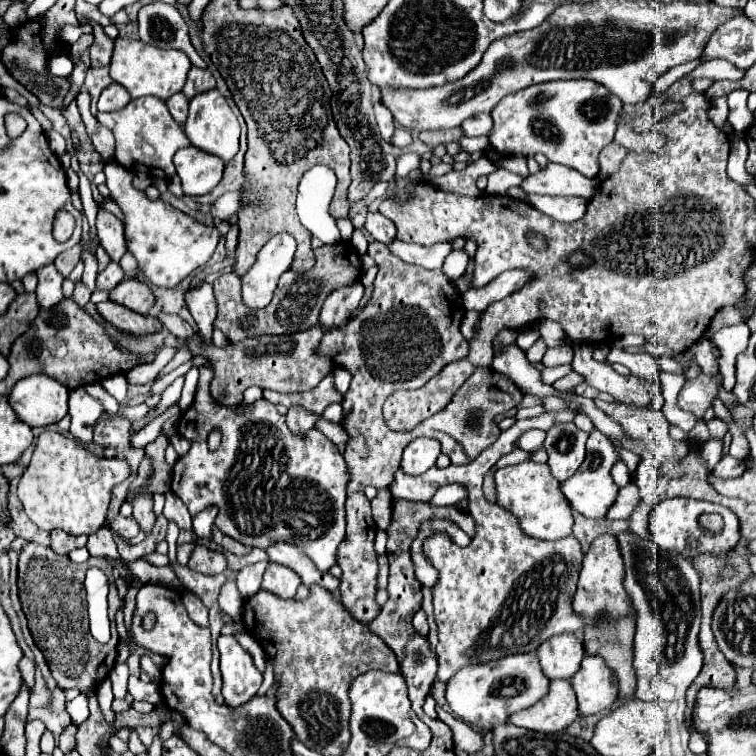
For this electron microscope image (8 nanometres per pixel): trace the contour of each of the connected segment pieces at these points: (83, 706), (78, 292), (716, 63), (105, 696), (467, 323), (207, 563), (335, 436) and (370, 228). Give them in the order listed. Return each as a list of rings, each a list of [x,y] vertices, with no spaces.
[[[80,693],[76,699],[72,699],[72,701],[68,703],[66,709],[68,709],[74,725],[86,721],[86,717],[90,715],[90,711],[88,711],[88,695],[86,695],[86,693]]]
[[[78,281],[78,283],[76,283],[76,289],[74,289],[72,299],[76,301],[76,305],[78,305],[78,307],[84,307],[84,305],[90,301],[90,291],[88,291],[88,289]]]
[[[712,59],[708,63],[702,63],[698,65],[694,71],[690,71],[688,75],[684,75],[688,79],[698,79],[698,77],[706,77],[706,79],[712,79],[712,81],[724,81],[724,79],[730,79],[730,81],[738,81],[740,77],[744,77],[744,71],[736,69],[732,63],[724,61],[724,59]]]
[[[106,677],[98,689],[96,689],[96,695],[98,695],[98,705],[102,709],[102,715],[104,719],[112,725],[116,721],[116,713],[112,711],[112,701],[114,701],[114,695],[112,695],[112,683],[110,683],[110,677]]]
[[[466,311],[464,313],[464,319],[462,319],[462,327],[460,327],[460,331],[462,331],[462,335],[470,341],[470,337],[474,337],[476,333],[478,333],[478,329],[476,329],[476,325],[478,325],[478,319],[480,317],[480,311]]]
[[[196,545],[188,567],[202,575],[218,575],[226,569],[226,555],[218,549],[210,549],[204,545]]]
[[[320,419],[316,425],[316,429],[320,429],[334,445],[338,445],[338,449],[344,453],[344,447],[346,447],[346,441],[348,441],[348,433],[344,433],[344,429],[340,429],[340,425],[336,423],[330,423],[326,419]]]
[[[368,213],[368,217],[366,217],[366,231],[376,239],[376,241],[380,241],[380,243],[386,243],[386,245],[390,245],[392,241],[394,241],[394,237],[396,237],[396,229],[394,229],[394,223],[388,219],[388,217],[384,217],[384,215],[380,215],[380,213]]]

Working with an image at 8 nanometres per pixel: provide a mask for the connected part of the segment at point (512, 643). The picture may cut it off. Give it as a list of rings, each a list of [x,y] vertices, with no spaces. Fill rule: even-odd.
[[[568,401],[570,411],[562,411],[562,413],[546,413],[534,419],[524,419],[524,421],[516,421],[510,429],[502,431],[502,435],[498,437],[498,441],[494,445],[490,445],[488,449],[484,449],[472,463],[456,467],[450,465],[446,469],[440,467],[430,467],[426,473],[422,475],[406,475],[402,469],[398,469],[394,475],[394,483],[390,485],[390,492],[394,499],[406,499],[410,501],[429,501],[436,491],[448,483],[462,483],[468,489],[468,501],[470,501],[470,515],[476,521],[476,535],[470,541],[468,547],[458,547],[448,535],[444,533],[432,533],[430,537],[424,539],[422,551],[424,557],[434,565],[434,569],[438,571],[438,581],[432,587],[432,605],[434,605],[434,619],[438,625],[438,645],[436,645],[436,653],[438,653],[438,673],[436,673],[436,681],[448,681],[458,667],[462,665],[470,665],[470,663],[482,663],[482,661],[490,661],[490,659],[498,659],[498,657],[506,657],[506,655],[514,655],[514,653],[532,653],[536,651],[546,639],[560,635],[560,633],[576,633],[584,629],[584,619],[582,615],[578,615],[572,609],[572,597],[576,593],[576,581],[578,581],[578,573],[582,567],[582,547],[580,541],[574,535],[562,537],[558,541],[540,541],[536,537],[526,535],[520,525],[518,525],[518,517],[514,513],[508,513],[508,509],[502,509],[498,503],[490,503],[484,497],[482,491],[482,479],[484,473],[506,453],[516,449],[516,441],[518,437],[528,431],[528,429],[542,429],[548,431],[554,423],[568,423],[574,419],[574,403]]]

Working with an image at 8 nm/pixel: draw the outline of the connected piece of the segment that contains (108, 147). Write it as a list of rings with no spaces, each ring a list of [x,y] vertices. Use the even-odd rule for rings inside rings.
[[[80,93],[80,95],[76,97],[76,101],[78,101],[78,107],[82,109],[82,119],[84,119],[88,137],[92,139],[96,151],[102,155],[102,159],[104,159],[106,163],[114,161],[114,135],[110,135],[110,131],[108,131],[106,127],[98,125],[96,117],[88,111],[88,103],[90,103],[88,95]]]

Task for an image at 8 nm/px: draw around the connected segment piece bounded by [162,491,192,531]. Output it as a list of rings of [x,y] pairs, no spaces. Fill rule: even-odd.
[[[172,491],[166,493],[166,505],[164,505],[164,511],[162,511],[162,513],[164,513],[164,517],[166,517],[168,521],[176,523],[180,531],[192,529],[192,517],[190,517],[186,505],[184,505],[178,497],[174,497]]]

